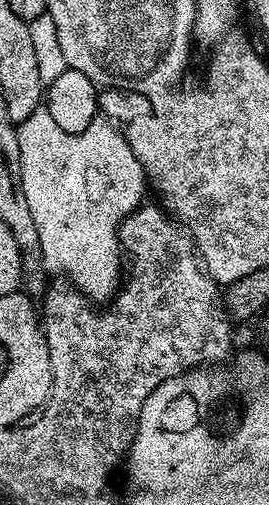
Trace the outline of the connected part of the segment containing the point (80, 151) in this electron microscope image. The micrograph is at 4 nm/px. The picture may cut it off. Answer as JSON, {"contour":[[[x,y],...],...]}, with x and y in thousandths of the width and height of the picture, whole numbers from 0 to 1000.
{"contour":[[[167,216],[126,220],[100,238],[67,246],[78,287],[78,366],[93,374],[93,398],[123,420],[138,446],[138,469],[152,477],[152,509],[164,531],[193,547],[253,545],[297,586],[327,594],[398,596],[439,578],[450,547],[465,537],[465,513],[450,503],[442,450],[535,400],[554,364],[524,319],[494,311],[480,279],[424,242],[357,232],[294,267],[242,263]]]}

